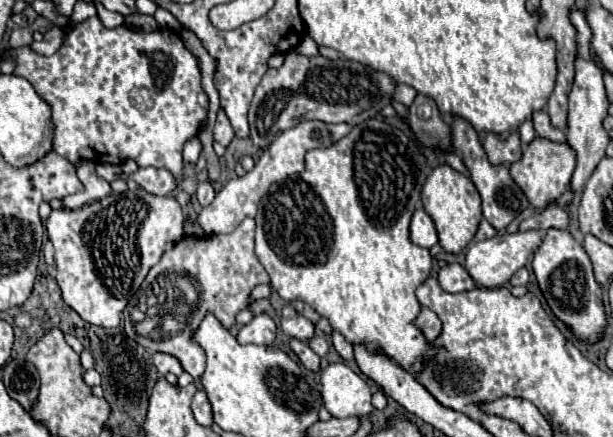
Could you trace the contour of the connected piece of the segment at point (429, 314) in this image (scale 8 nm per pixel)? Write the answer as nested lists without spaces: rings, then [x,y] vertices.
[[[427,307],[421,309],[421,313],[419,313],[419,317],[413,321],[413,325],[423,333],[425,341],[429,341],[429,343],[435,341],[437,335],[439,335],[439,331],[441,331],[441,321],[439,321],[439,317],[437,317],[431,309],[427,309]]]

